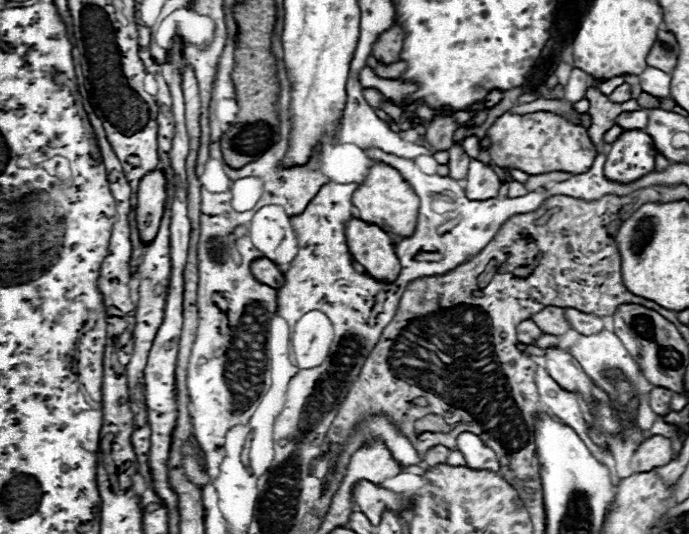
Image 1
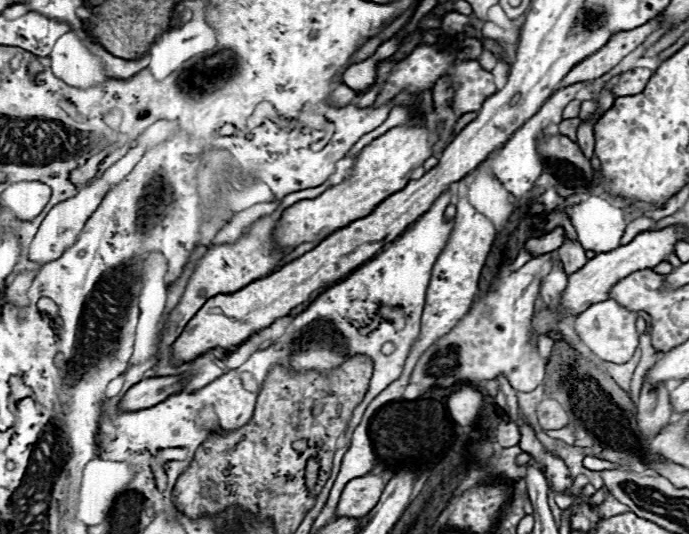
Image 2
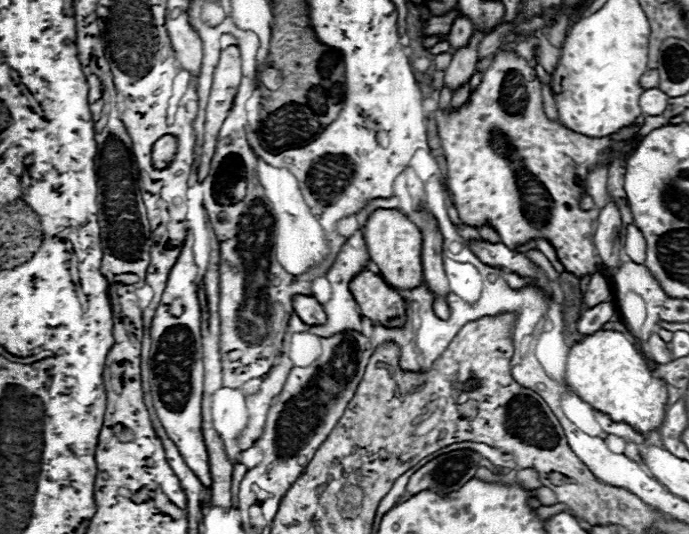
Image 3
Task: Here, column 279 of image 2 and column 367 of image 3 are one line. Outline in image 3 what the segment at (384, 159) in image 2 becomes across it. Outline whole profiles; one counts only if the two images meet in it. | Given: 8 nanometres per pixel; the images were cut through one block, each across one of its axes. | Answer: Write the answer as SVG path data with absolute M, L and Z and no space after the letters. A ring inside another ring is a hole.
M376 210L370 214L364 226L364 240L372 262L378 264L380 276L388 286L396 290L412 290L424 282L422 272L422 234L404 214L398 210Z

